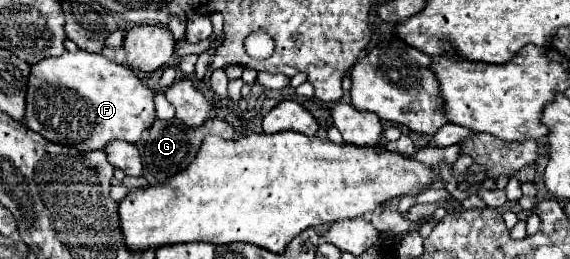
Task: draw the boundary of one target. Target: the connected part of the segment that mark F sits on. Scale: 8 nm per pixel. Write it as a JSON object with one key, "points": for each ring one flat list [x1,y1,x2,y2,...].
{"points":[[65,51,61,57,47,57,39,63,31,65,29,75,29,93,27,93,27,109,23,123,29,125,35,133,43,135,45,139,77,147,79,151,95,151,105,149,105,145,113,139,123,139,127,143,137,143,141,133,151,127,155,121,155,107,153,107,153,91,141,83,129,69,109,61,103,55,87,53,87,51]]}

